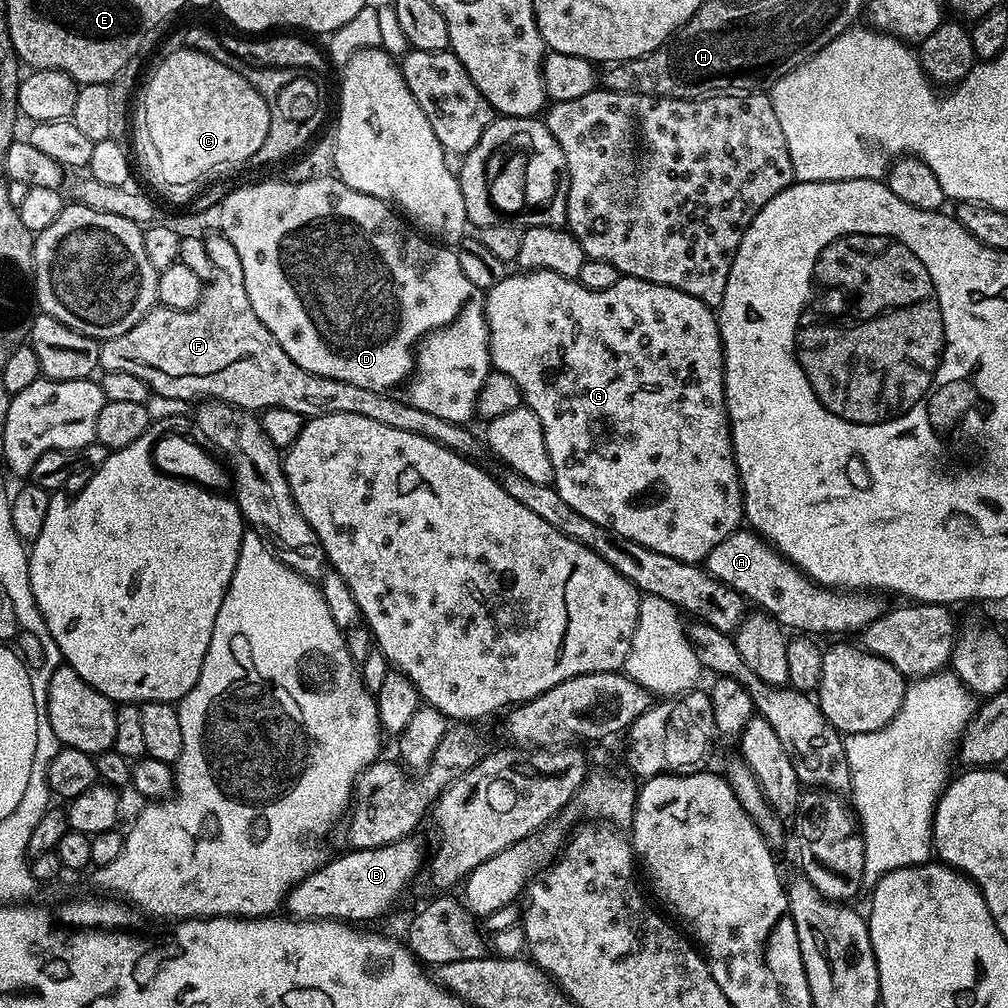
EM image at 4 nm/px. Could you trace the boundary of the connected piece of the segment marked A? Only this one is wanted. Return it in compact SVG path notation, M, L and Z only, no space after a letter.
M737 530L710 550L706 570L741 596L752 600L757 609L780 621L785 629L796 628L800 634L814 632L856 632L873 624L882 615L875 595L864 590L837 590L821 586L809 578L792 561L755 531Z

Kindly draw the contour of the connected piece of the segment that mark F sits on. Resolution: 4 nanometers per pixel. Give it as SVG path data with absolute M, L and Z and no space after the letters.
M214 232L206 238L206 250L214 260L224 260L224 269L230 269L230 276L220 273L209 285L201 289L201 296L193 308L180 311L174 308L154 306L151 311L141 319L136 326L132 327L126 334L118 338L108 339L101 343L100 368L106 372L126 371L128 362L143 362L152 368L163 372L169 372L173 376L184 374L205 374L210 370L216 370L244 352L257 353L260 350L273 351L279 347L276 339L272 337L265 324L255 314L254 308L250 305L249 295L246 294L244 275L242 274L241 259L238 258L234 246L230 245L221 233Z

